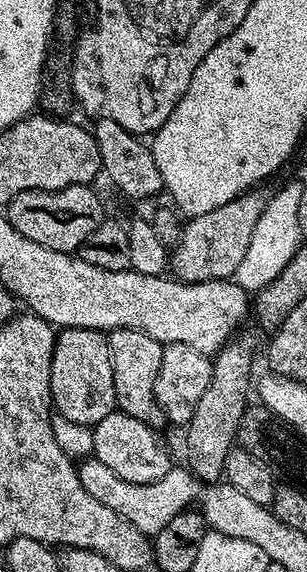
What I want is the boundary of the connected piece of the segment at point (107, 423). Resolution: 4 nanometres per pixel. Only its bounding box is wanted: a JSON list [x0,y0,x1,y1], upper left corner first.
[93,411,173,483]

